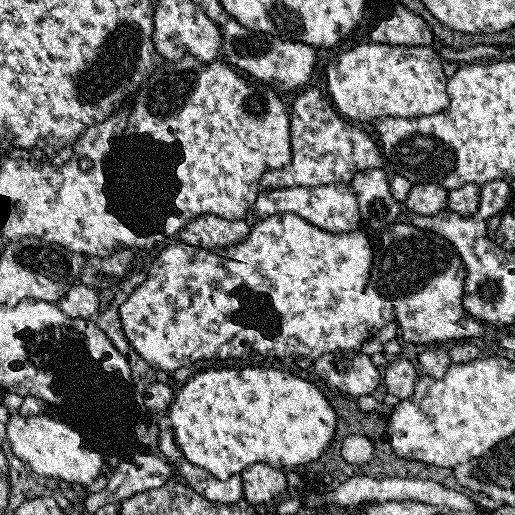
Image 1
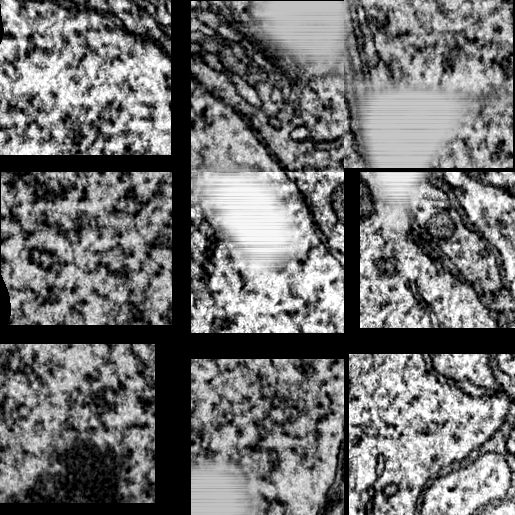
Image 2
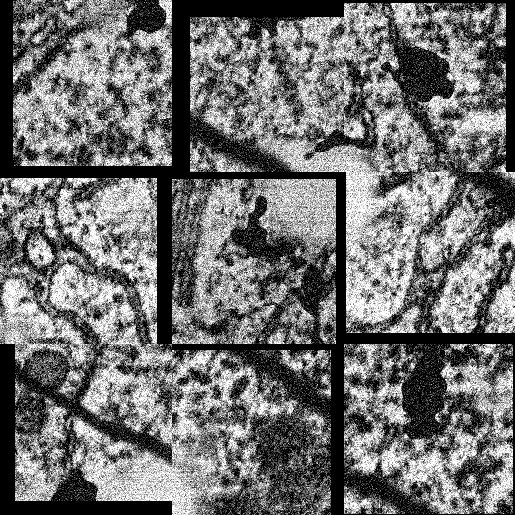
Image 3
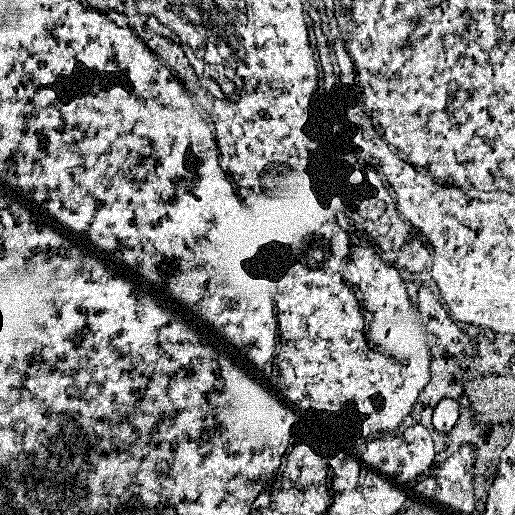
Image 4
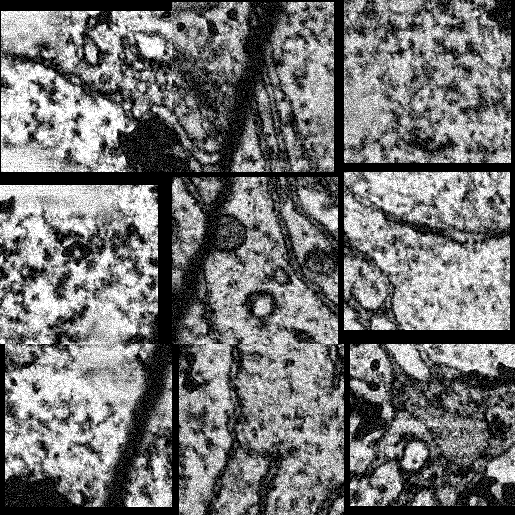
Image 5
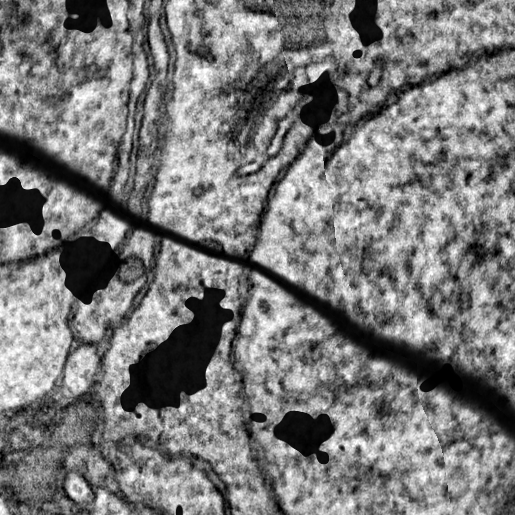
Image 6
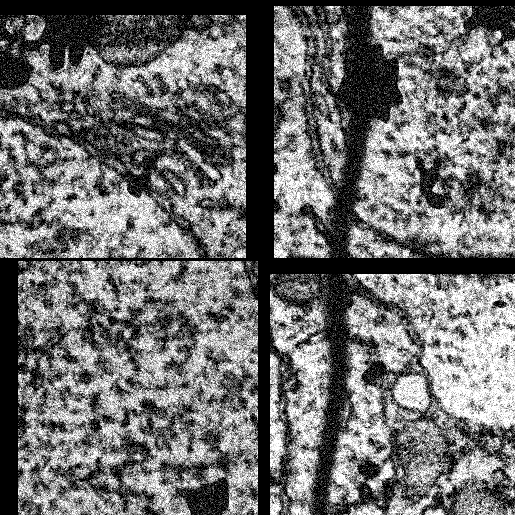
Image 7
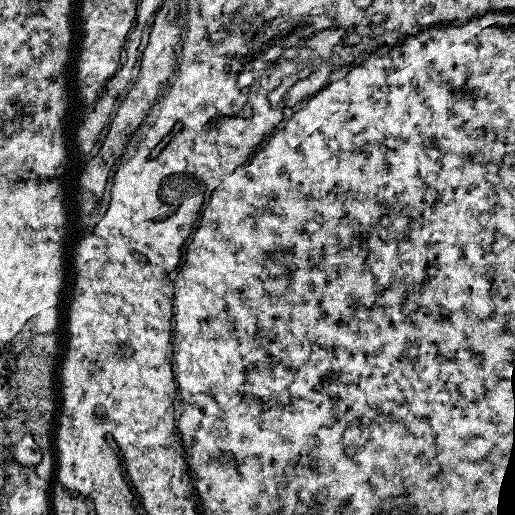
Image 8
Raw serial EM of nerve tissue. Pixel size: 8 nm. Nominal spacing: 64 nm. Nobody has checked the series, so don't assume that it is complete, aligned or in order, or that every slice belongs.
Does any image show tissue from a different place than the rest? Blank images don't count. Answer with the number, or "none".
1

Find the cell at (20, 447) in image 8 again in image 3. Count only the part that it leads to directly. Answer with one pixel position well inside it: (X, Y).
(39, 252)

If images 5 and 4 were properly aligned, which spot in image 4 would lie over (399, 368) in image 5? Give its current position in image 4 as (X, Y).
(429, 330)

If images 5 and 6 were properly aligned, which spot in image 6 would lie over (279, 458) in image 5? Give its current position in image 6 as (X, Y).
(207, 464)

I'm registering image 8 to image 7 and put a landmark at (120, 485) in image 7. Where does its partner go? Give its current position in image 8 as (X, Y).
(345, 418)

